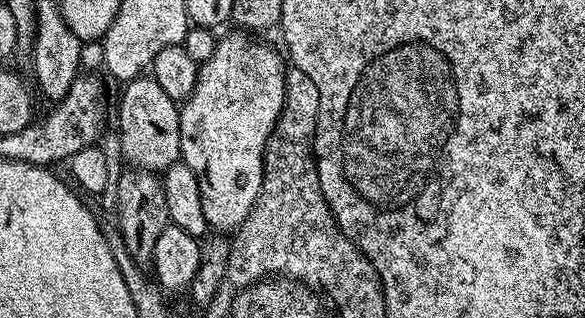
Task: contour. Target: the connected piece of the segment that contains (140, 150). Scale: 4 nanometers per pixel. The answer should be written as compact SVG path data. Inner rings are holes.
M141 74L127 81L123 88L124 93L120 96L120 125L118 125L123 159L129 165L157 174L163 173L164 169L170 167L171 164L181 163L182 130L177 101L172 100L170 94L166 94L166 90L162 90L162 86L158 86L158 82L148 74Z

